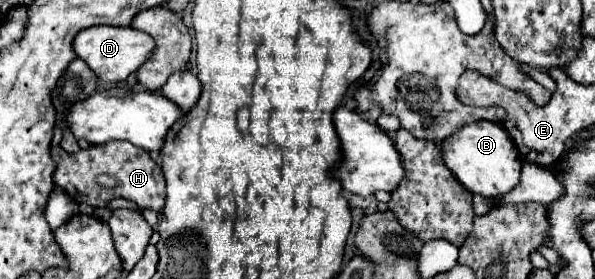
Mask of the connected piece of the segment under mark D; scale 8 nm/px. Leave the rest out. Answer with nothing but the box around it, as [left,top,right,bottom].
[73,26,155,82]

